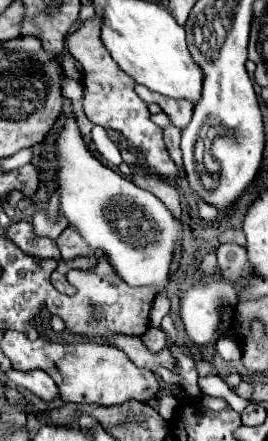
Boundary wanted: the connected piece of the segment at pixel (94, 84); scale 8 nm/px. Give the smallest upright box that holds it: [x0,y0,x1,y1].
[67,18,185,180]

